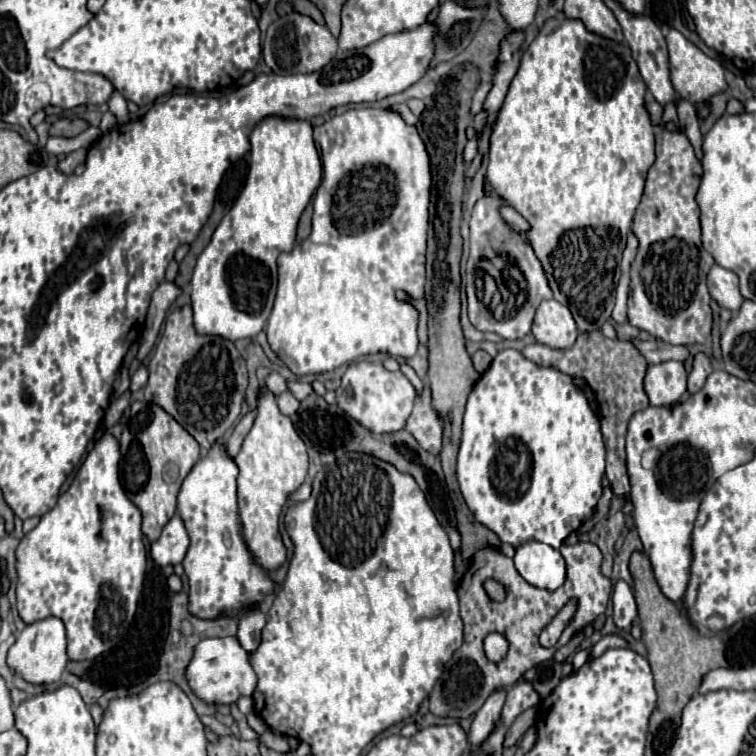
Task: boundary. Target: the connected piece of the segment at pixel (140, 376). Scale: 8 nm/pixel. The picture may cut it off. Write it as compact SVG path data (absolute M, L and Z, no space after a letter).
M145 366L139 367L135 374L131 377L129 390L137 391L145 386L148 380L148 370Z

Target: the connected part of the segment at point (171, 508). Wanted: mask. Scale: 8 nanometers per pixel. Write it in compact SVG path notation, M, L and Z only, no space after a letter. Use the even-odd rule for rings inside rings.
M133 404L133 412L125 432L119 440L121 444L121 474L123 486L129 500L143 514L143 534L149 540L157 540L163 526L175 514L175 498L181 488L183 478L189 474L193 464L199 460L197 440L181 428L171 414L167 414L157 404Z

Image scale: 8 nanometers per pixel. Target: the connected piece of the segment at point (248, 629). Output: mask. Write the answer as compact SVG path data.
M259 608L255 610L247 610L243 616L237 618L239 622L239 632L237 632L237 640L241 642L241 646L251 654L257 650L257 646L261 644L261 630L265 626L265 616Z

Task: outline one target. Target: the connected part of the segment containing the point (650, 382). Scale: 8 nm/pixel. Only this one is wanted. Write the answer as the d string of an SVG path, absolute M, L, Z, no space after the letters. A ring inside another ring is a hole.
M683 362L649 364L645 374L645 394L651 406L669 406L687 392L687 372Z

